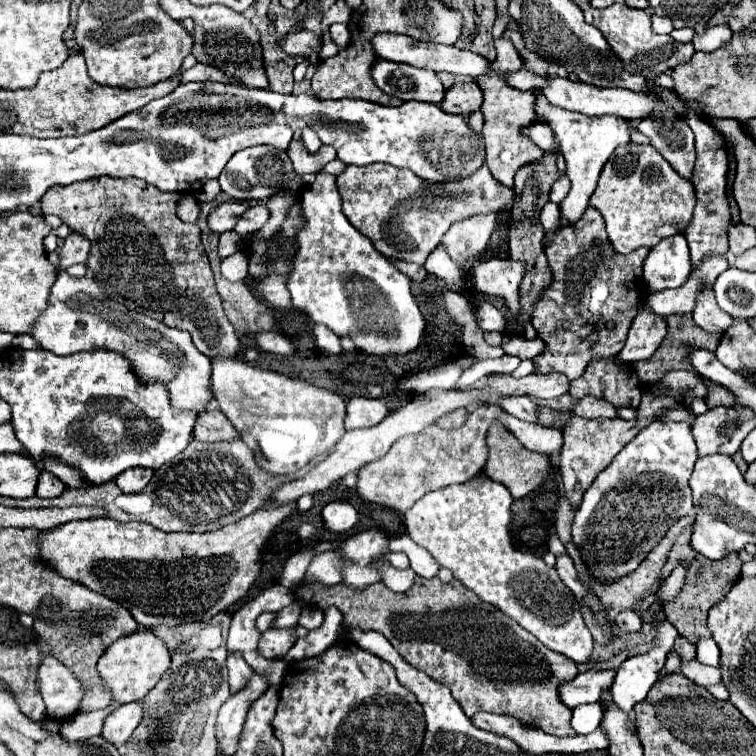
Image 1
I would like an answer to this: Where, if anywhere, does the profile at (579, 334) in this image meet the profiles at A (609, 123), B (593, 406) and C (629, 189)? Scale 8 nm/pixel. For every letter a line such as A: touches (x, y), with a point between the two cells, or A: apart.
A: touches (575, 221)
B: apart
C: touches (607, 235)

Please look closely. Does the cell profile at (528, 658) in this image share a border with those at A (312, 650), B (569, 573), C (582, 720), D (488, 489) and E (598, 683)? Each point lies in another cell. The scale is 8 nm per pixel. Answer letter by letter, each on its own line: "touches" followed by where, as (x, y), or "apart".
A: touches (339, 612)
B: apart
C: touches (570, 723)
D: touches (515, 621)
E: touches (559, 695)

